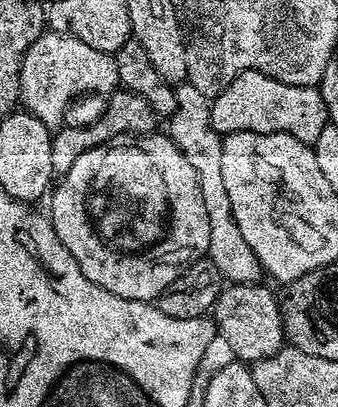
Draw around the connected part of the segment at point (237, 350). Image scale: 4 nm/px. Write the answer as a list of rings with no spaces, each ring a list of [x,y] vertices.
[[[229,283],[221,287],[220,297],[216,299],[216,307],[212,309],[210,316],[216,325],[219,339],[224,339],[224,344],[233,352],[235,359],[240,362],[255,362],[262,358],[270,358],[278,354],[285,347],[284,327],[282,326],[282,314],[277,293],[263,288],[263,283],[234,284]]]

